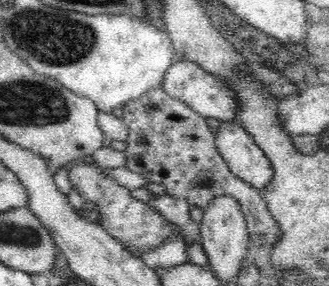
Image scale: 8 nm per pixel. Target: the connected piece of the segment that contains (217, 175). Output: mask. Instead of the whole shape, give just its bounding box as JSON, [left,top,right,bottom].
[123,88,281,246]

